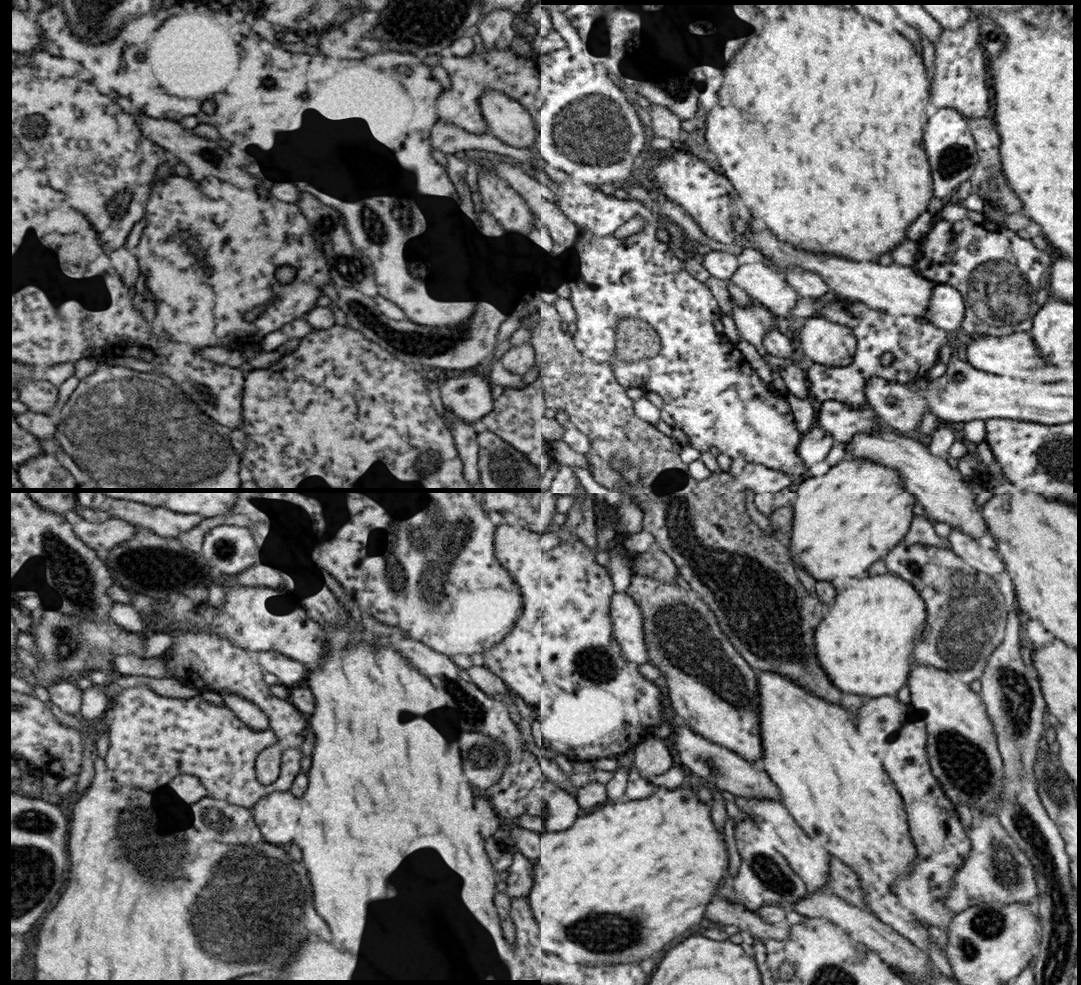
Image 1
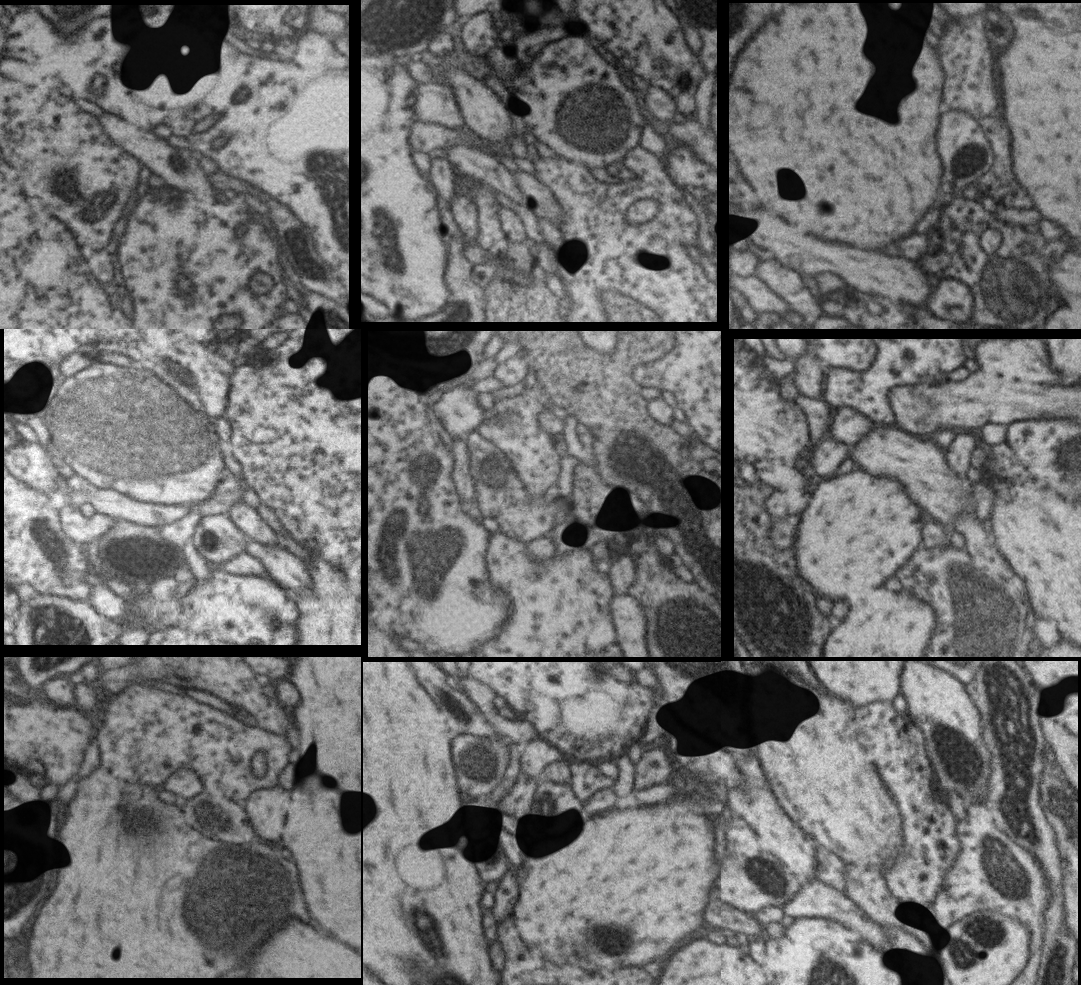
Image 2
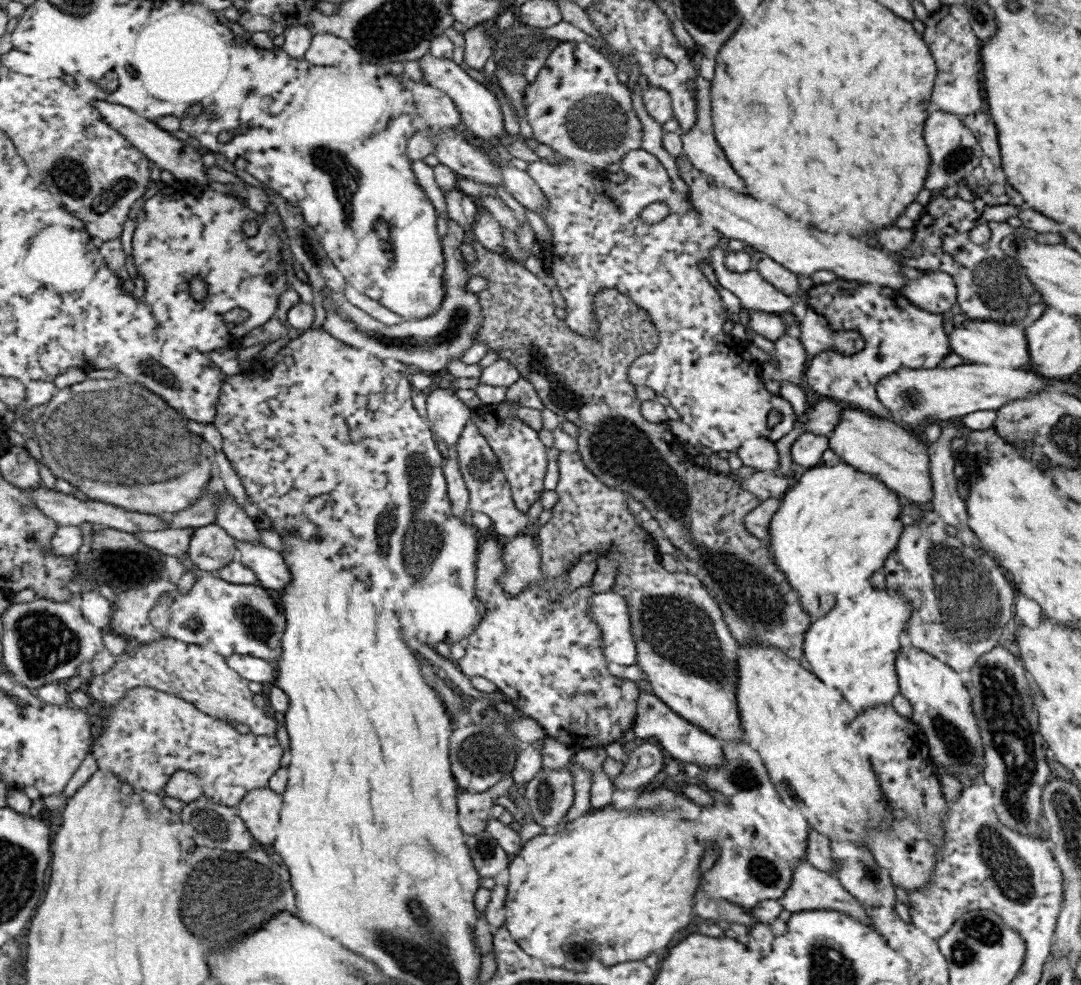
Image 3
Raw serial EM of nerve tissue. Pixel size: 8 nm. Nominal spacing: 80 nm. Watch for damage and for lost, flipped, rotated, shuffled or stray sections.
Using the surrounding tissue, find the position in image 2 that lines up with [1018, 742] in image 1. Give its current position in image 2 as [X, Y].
[1019, 747]

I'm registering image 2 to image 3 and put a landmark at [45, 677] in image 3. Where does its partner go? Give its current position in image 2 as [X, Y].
[49, 670]

